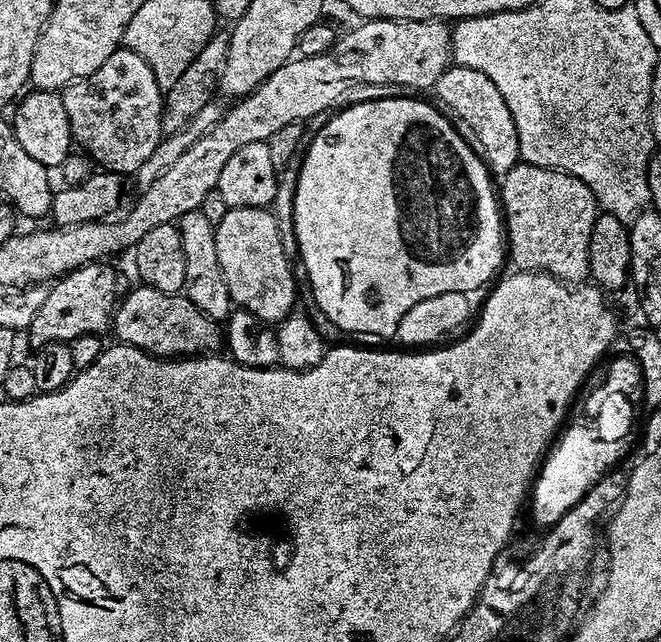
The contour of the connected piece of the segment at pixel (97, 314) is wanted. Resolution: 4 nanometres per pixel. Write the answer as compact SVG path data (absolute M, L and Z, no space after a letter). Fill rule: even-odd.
M97 262L76 268L59 277L48 288L46 302L42 302L38 314L34 314L34 322L30 322L26 330L26 336L33 340L33 345L67 344L82 335L100 336L109 331L118 303L116 272L110 265Z

